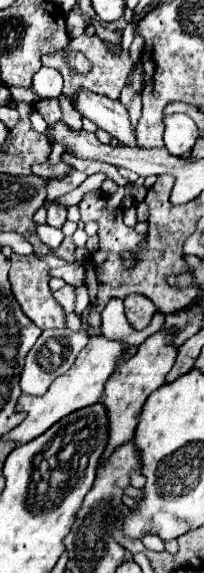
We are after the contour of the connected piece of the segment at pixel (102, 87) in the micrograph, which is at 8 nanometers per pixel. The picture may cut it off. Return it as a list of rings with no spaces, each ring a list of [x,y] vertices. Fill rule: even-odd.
[[[82,34],[82,36],[74,38],[74,40],[70,40],[70,44],[68,44],[66,50],[58,50],[58,52],[52,52],[52,54],[44,54],[44,56],[42,56],[42,66],[56,68],[56,70],[64,76],[64,94],[66,94],[68,98],[72,96],[74,86],[78,86],[78,88],[88,88],[88,90],[92,90],[92,92],[107,95],[110,99],[116,100],[119,99],[122,88],[124,88],[124,82],[126,82],[128,72],[132,70],[132,58],[130,58],[130,54],[124,52],[124,50],[122,50],[120,54],[112,54],[98,36],[84,36],[84,34]],[[70,52],[82,52],[82,54],[90,60],[92,70],[90,70],[88,74],[78,74],[78,72],[74,72],[74,70],[68,66],[68,62],[66,62],[66,58],[68,58]]]

